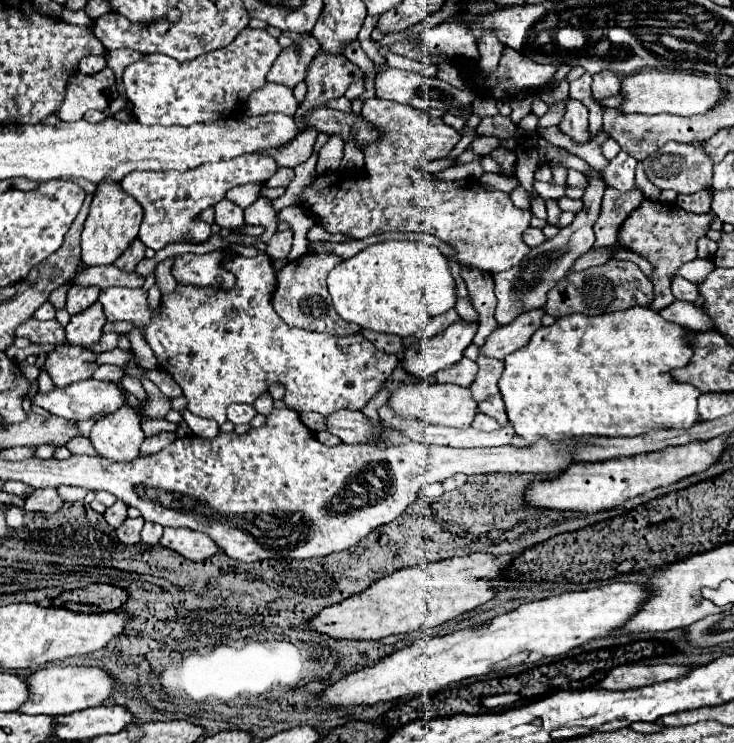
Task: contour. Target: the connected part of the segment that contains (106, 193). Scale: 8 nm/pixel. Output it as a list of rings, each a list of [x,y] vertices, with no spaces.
[[[98,183],[94,191],[94,199],[90,205],[88,219],[84,223],[84,231],[80,237],[82,247],[82,263],[84,265],[110,265],[114,263],[138,237],[138,229],[142,223],[142,205],[132,195],[126,195],[120,189],[120,183]]]

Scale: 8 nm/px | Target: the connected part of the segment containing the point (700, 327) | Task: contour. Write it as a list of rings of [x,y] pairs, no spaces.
[[[674,301],[666,309],[662,309],[660,315],[672,323],[688,327],[690,331],[712,331],[714,329],[714,321],[710,319],[710,315],[706,315],[706,309],[696,307],[694,303]]]

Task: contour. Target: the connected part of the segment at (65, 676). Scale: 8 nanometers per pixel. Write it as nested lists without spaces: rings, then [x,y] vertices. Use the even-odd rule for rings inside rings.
[[[48,665],[26,677],[26,685],[30,691],[30,699],[18,709],[18,713],[26,715],[68,715],[74,711],[82,711],[88,707],[104,705],[112,695],[114,679],[98,667],[60,667]]]

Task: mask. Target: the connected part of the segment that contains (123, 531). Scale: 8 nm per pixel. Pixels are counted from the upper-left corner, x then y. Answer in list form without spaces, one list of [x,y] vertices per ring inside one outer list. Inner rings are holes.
[[[136,517],[136,519],[126,519],[118,529],[116,529],[116,535],[122,543],[126,545],[134,545],[134,543],[140,543],[140,531],[142,531],[142,525],[144,525],[144,519],[142,517]]]

